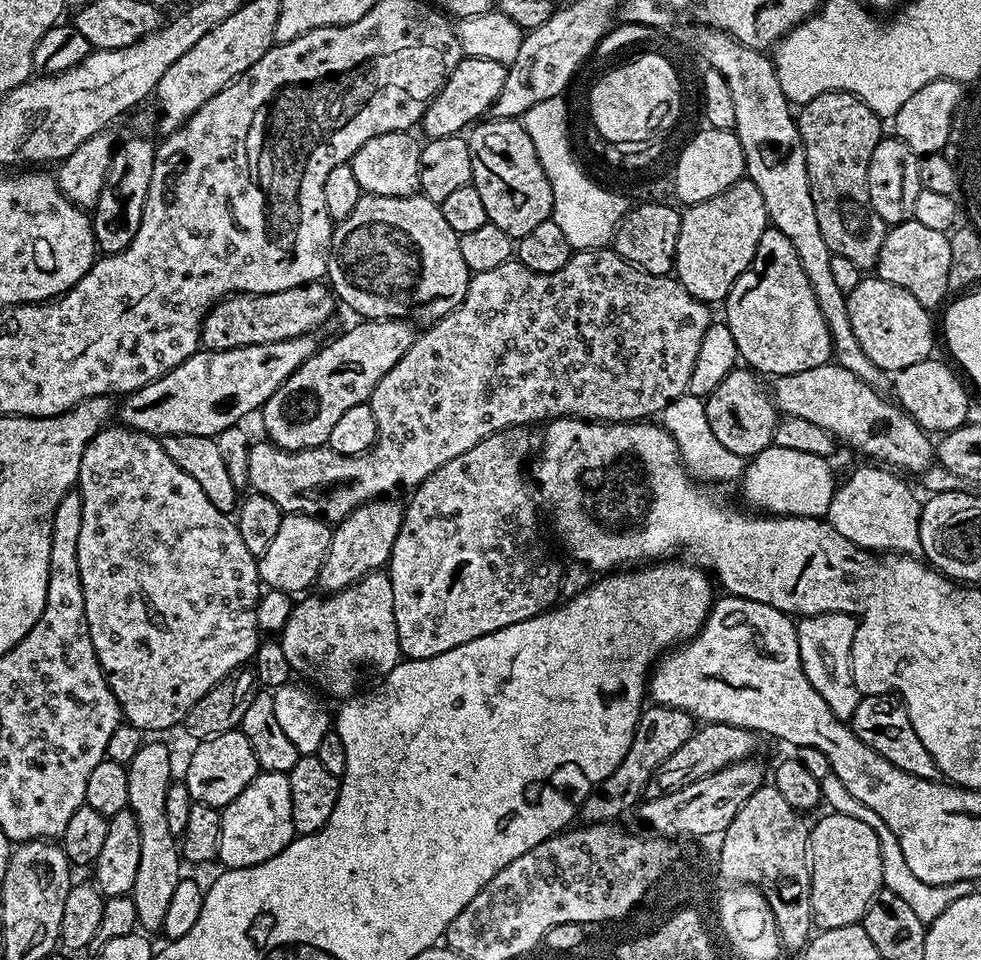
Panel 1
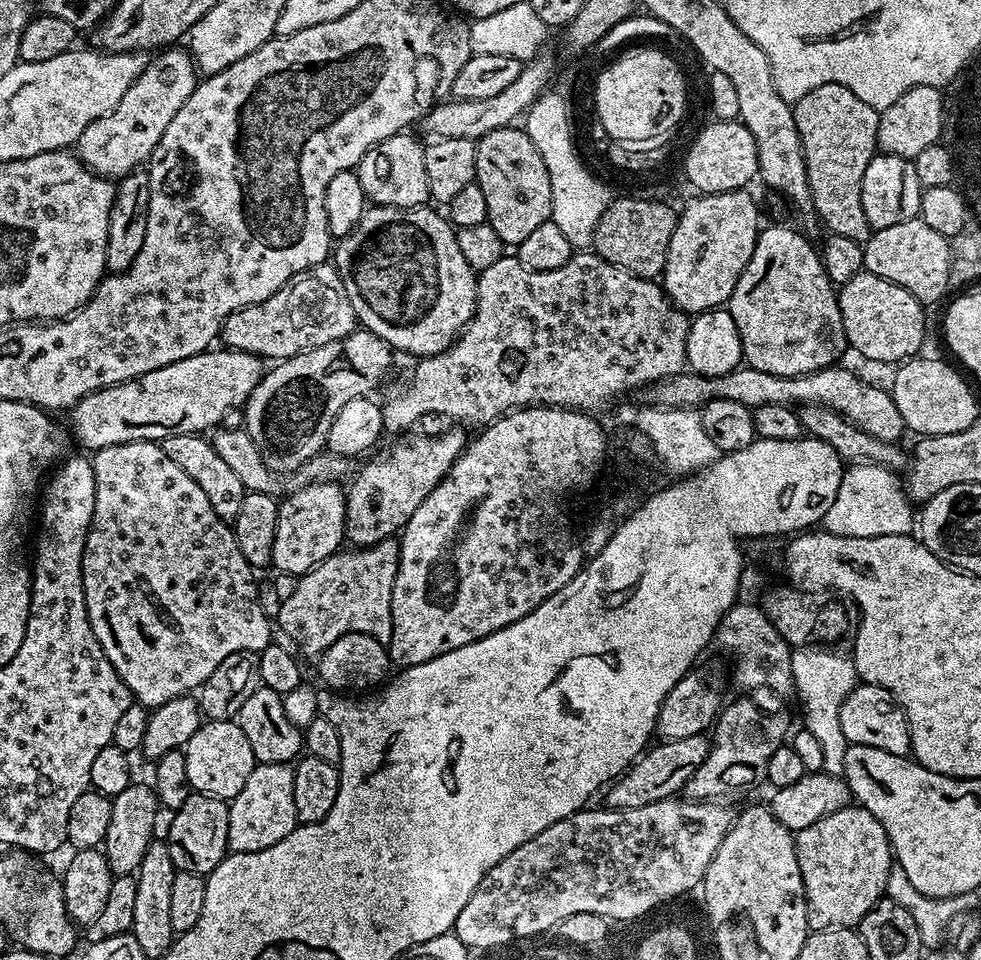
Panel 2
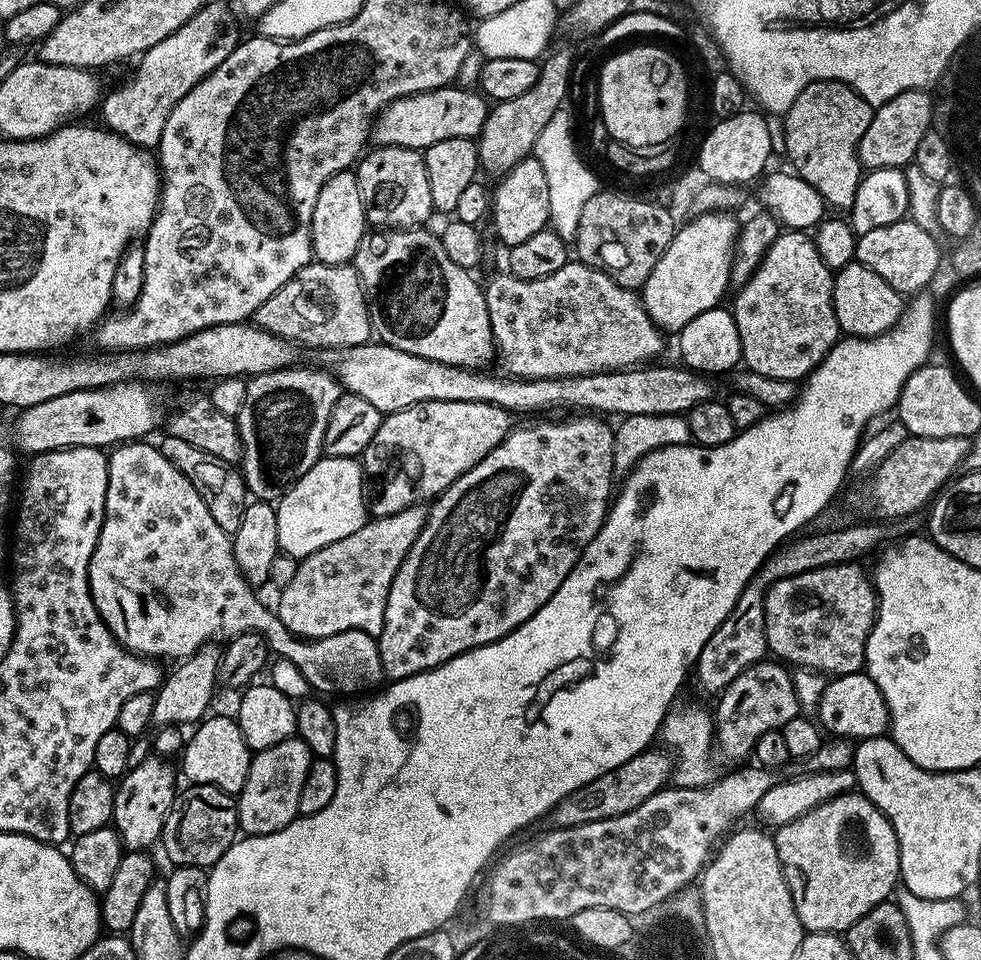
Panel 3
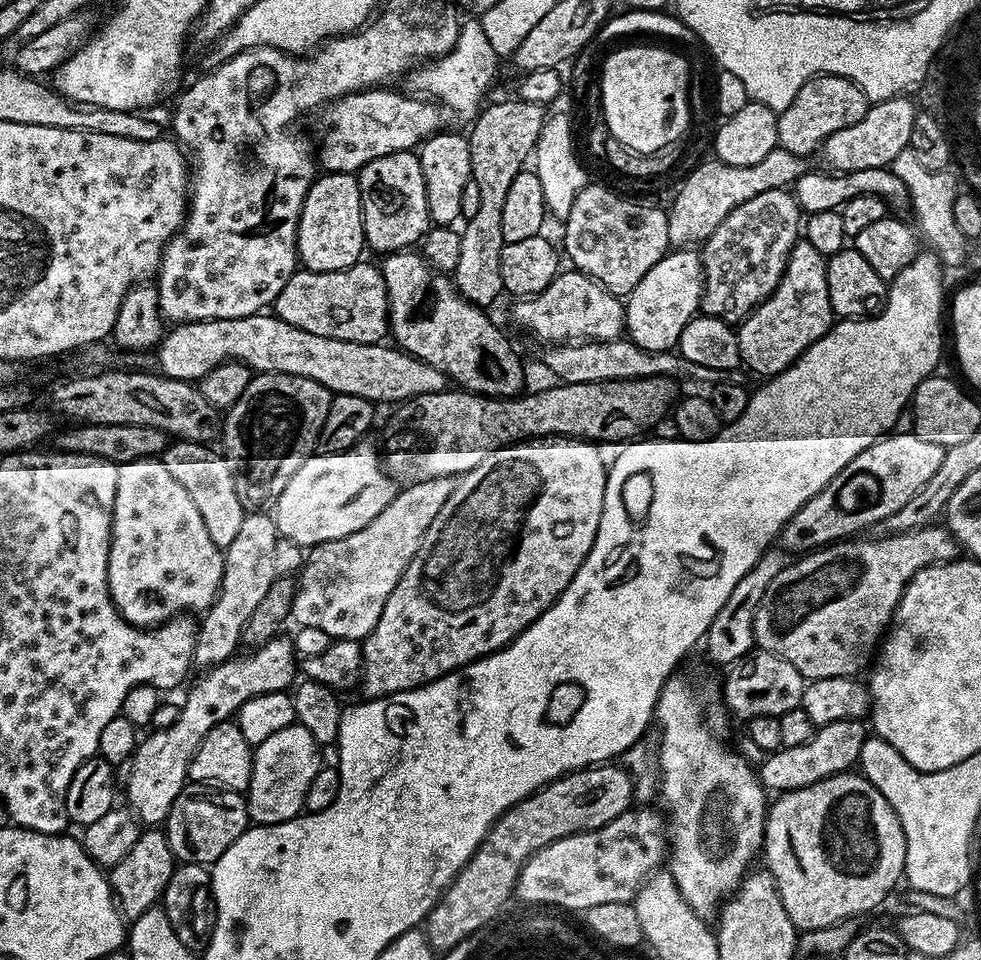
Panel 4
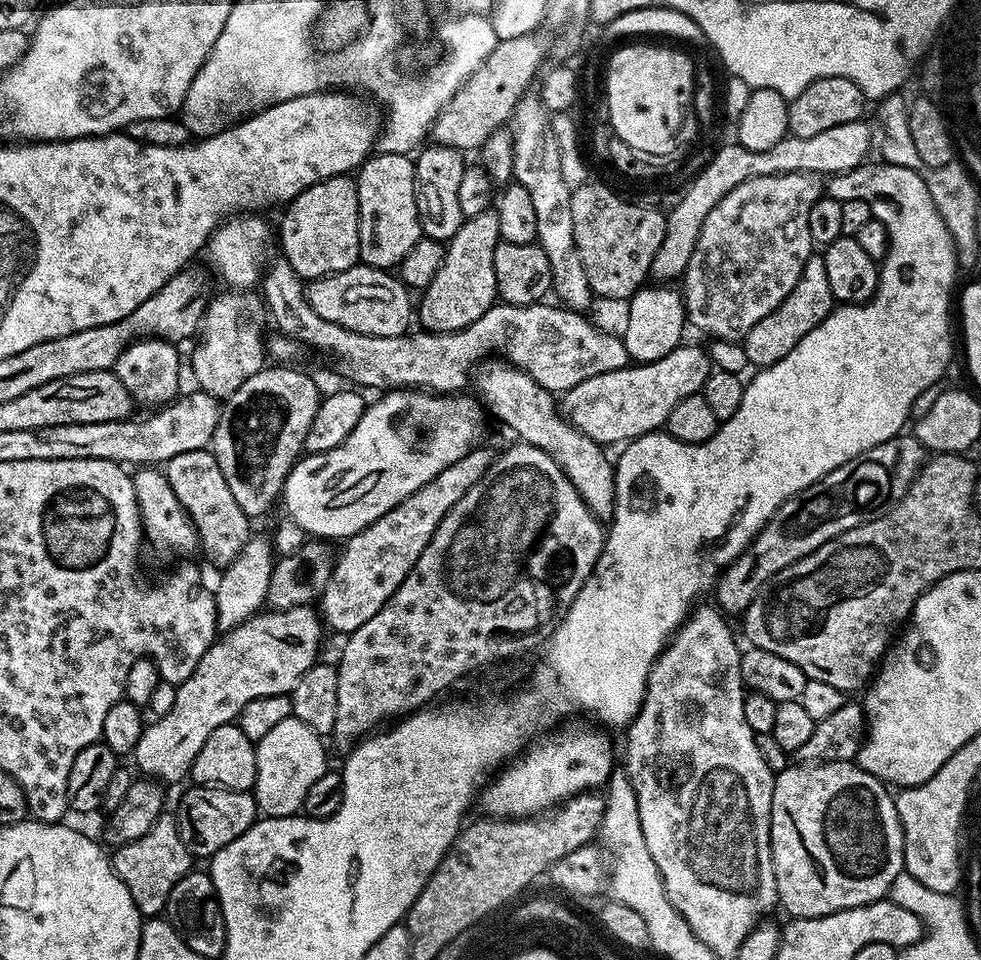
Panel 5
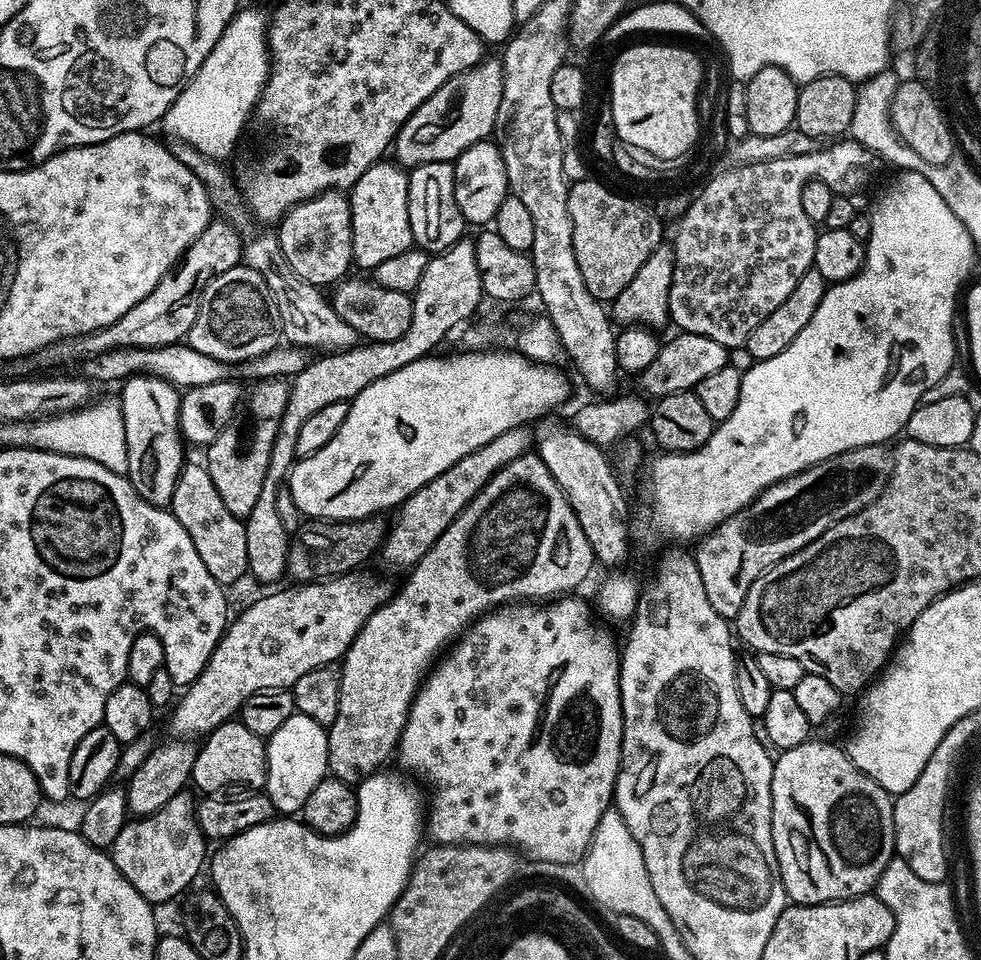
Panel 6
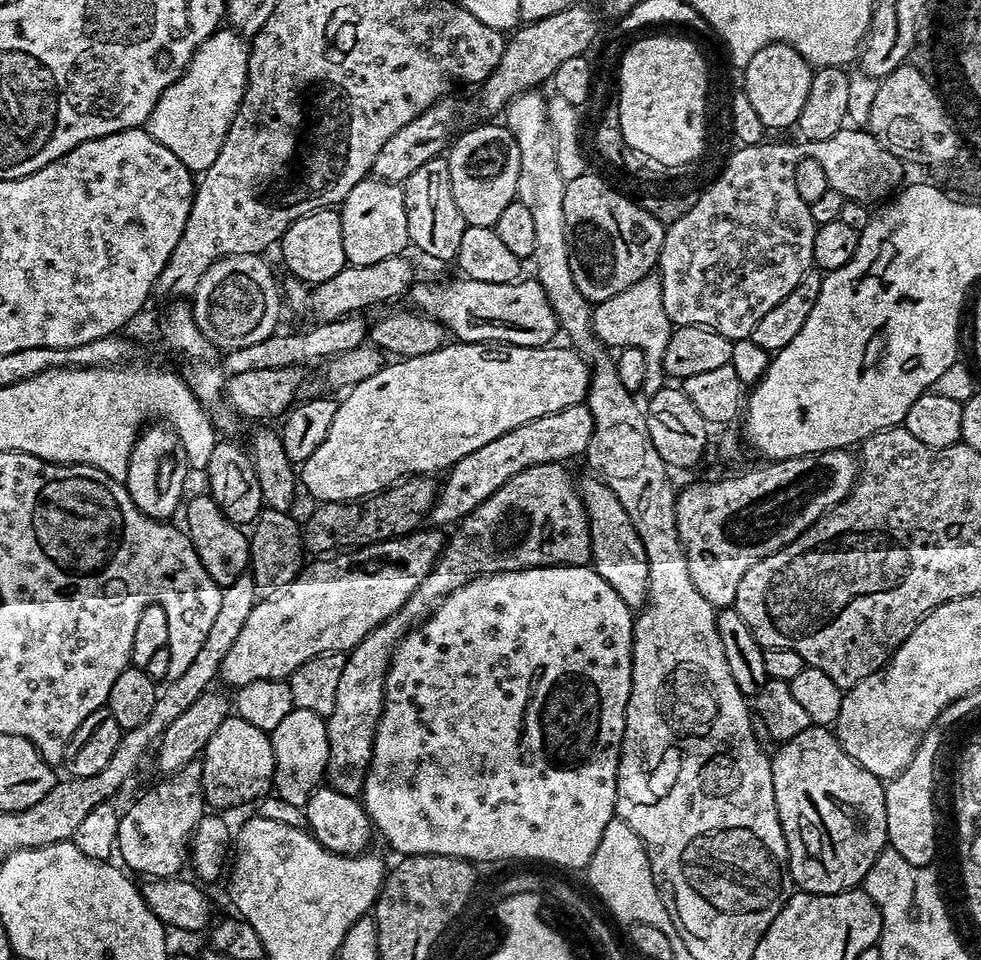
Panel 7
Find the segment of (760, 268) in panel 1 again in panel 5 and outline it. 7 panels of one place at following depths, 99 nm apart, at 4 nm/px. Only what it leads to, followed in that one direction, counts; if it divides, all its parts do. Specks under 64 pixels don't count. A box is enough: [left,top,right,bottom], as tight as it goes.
[742,254,833,369]

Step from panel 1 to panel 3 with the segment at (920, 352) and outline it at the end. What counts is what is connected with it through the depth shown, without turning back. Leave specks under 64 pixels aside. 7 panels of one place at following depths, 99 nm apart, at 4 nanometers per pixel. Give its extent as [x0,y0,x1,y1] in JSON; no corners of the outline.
[832,262,906,336]

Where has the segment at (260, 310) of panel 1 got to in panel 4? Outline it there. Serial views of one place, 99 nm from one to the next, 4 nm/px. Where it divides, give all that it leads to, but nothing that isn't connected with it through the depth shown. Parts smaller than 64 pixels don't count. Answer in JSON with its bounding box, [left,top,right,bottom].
[274,262,389,344]

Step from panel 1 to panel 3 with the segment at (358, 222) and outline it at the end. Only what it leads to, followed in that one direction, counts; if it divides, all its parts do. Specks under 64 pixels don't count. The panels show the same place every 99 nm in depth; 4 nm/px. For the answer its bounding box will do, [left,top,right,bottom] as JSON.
[354,226,497,370]

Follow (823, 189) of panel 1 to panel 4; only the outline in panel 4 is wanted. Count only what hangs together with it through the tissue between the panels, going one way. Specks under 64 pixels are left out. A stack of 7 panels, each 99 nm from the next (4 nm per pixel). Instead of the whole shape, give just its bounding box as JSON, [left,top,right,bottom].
[777,76,870,157]

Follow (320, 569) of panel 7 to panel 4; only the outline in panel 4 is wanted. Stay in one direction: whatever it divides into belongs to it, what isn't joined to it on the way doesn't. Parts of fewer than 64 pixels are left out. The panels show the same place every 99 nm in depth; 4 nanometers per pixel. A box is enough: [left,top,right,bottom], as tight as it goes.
[126,634,298,826]

